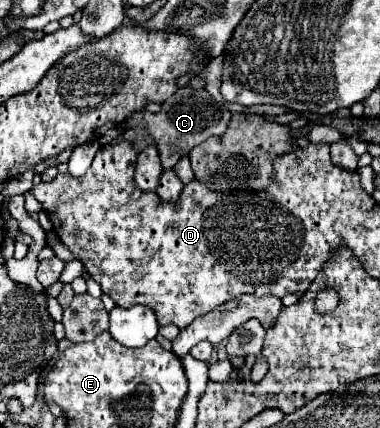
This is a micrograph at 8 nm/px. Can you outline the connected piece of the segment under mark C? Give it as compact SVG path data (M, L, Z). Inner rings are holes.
M184 87L178 89L176 95L172 95L168 101L164 101L160 113L150 113L150 111L134 113L128 119L128 127L132 129L136 125L144 125L160 149L160 159L164 169L172 169L180 157L188 155L192 147L200 145L212 135L222 135L228 129L230 117L232 113L224 105L216 103L208 91L194 91L190 87Z

